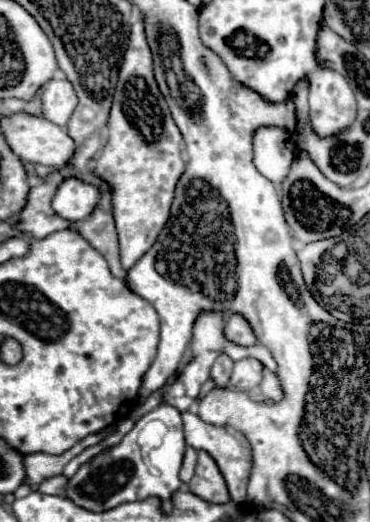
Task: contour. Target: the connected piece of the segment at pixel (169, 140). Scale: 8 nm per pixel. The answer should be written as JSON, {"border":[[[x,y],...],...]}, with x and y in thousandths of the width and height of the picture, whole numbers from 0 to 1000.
{"border":[[[373,36],[351,56],[346,94],[314,159],[292,232],[292,278],[259,308],[259,331],[303,354],[324,496],[341,519],[411,473],[454,423],[470,358],[497,328],[486,278],[492,259],[416,155],[411,105],[389,71],[384,36]]]}

